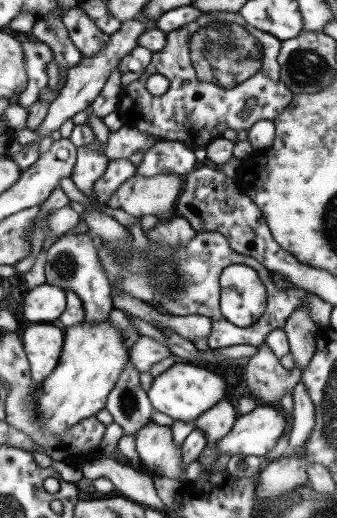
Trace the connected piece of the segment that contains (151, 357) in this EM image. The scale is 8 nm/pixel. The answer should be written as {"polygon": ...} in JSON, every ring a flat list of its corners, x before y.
{"polygon":[[139,336,137,342,129,350,129,360,137,372,149,372,153,364,157,364,169,356,171,356,169,346,155,342,149,336]]}

